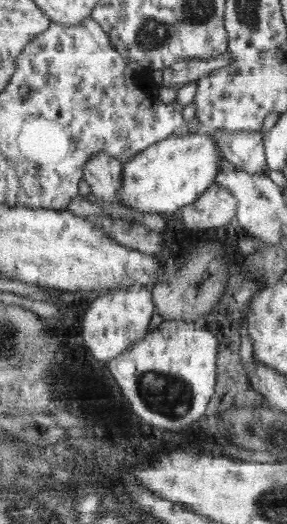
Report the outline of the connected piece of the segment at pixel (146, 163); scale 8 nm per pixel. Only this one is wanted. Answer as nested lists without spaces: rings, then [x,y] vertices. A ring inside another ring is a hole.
[[[203,129],[149,146],[124,163],[124,186],[120,189],[124,213],[138,218],[139,213],[164,215],[182,211],[216,183],[221,160],[225,157],[216,144],[215,134]]]

